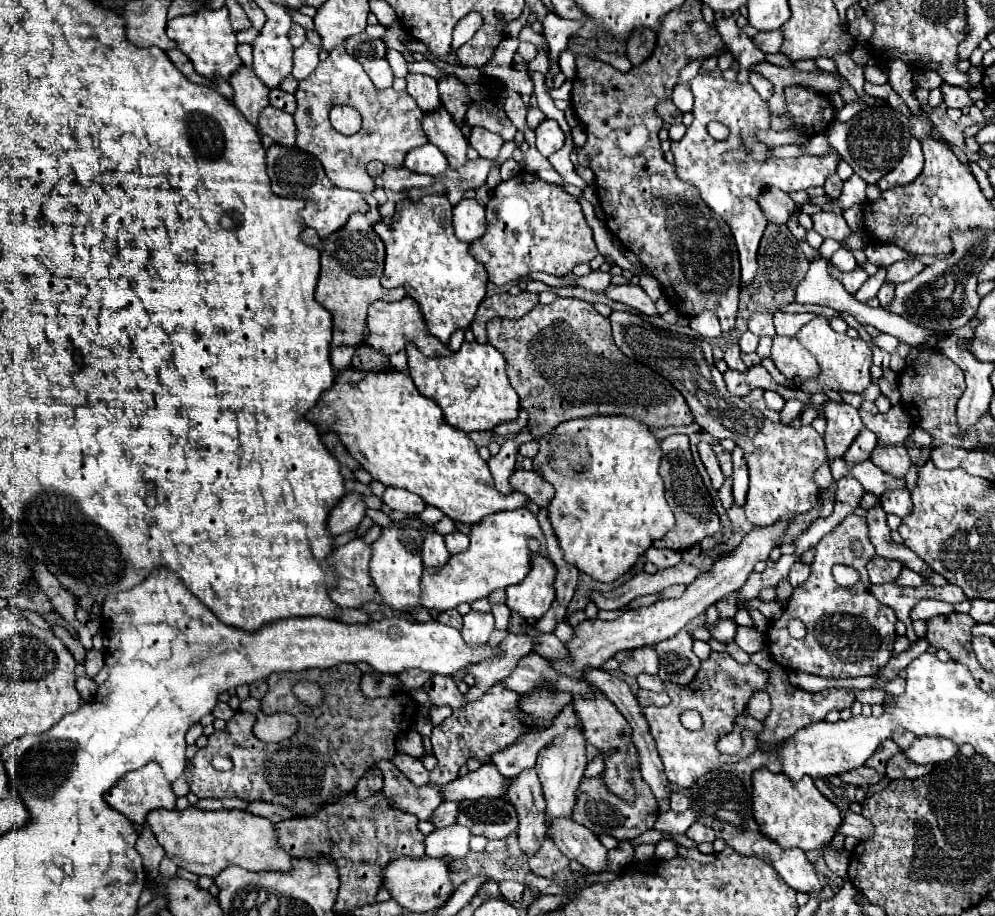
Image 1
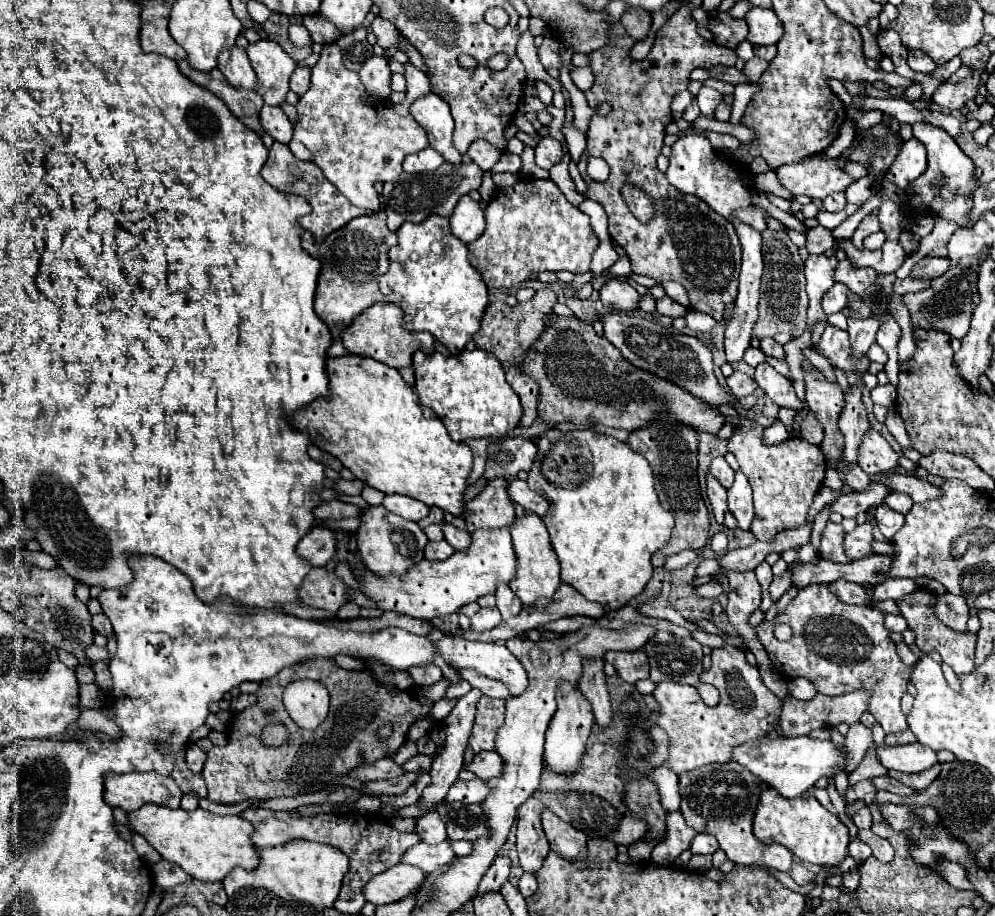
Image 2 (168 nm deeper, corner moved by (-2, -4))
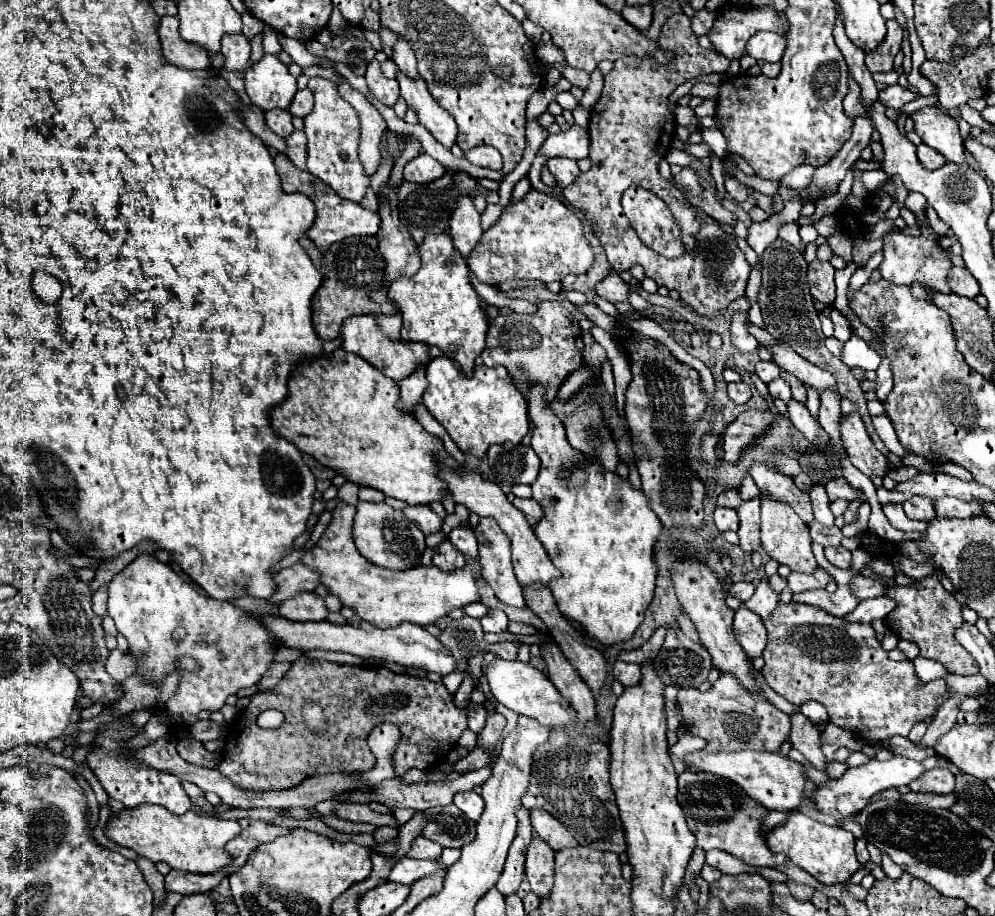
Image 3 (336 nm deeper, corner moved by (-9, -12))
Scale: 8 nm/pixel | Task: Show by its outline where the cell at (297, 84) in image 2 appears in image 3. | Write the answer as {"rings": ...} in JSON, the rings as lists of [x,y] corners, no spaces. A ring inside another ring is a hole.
{"rings":[[[305,88],[305,90],[299,90],[289,106],[289,112],[293,116],[299,116],[299,118],[305,118],[309,112],[313,110],[313,94]]]}

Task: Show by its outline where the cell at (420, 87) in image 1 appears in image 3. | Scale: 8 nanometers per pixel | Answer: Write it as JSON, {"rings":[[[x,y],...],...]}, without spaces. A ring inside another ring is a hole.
{"rings":[[[397,36],[397,42],[395,42],[395,46],[393,46],[393,62],[395,62],[397,68],[399,68],[401,72],[405,72],[407,76],[411,76],[411,78],[419,76],[419,74],[417,74],[415,52],[413,52],[413,48],[409,46],[409,42],[407,42],[405,38],[401,38],[401,36]]]}

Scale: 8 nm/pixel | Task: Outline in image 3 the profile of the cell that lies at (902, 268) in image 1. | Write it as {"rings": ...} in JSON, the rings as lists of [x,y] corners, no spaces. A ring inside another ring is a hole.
{"rings":[[[953,266],[953,270],[949,272],[949,286],[957,296],[967,296],[967,298],[975,298],[979,296],[979,286],[977,280],[969,274],[969,270],[965,268],[957,268]]]}

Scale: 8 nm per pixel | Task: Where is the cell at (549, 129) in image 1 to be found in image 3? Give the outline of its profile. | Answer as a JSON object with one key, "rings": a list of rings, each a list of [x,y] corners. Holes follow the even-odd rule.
{"rings":[[[551,158],[547,166],[549,166],[549,172],[555,176],[555,188],[561,188],[561,190],[573,184],[581,174],[577,168],[577,162],[567,158]]]}

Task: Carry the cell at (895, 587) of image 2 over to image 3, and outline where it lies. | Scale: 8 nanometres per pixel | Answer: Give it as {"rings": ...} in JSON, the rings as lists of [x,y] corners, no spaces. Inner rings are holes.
{"rings":[[[877,596],[877,598],[869,598],[869,600],[859,602],[853,612],[845,614],[845,620],[871,624],[877,618],[885,618],[893,608],[895,608],[895,600],[891,600],[887,596]]]}

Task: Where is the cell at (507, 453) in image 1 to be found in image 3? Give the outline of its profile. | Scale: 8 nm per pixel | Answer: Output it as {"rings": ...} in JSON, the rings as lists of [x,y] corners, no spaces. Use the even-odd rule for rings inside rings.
{"rings":[[[481,518],[475,528],[475,536],[479,540],[479,556],[481,576],[495,590],[497,598],[509,606],[523,608],[523,590],[513,574],[511,564],[511,546],[509,538],[499,530],[493,518]]]}

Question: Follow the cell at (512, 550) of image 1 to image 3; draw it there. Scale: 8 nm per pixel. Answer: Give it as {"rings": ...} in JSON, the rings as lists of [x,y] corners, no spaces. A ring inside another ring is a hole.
{"rings":[[[337,502],[331,516],[333,518],[323,536],[311,550],[307,550],[307,554],[303,554],[301,562],[305,562],[305,566],[313,566],[313,570],[321,574],[321,584],[329,594],[337,596],[343,606],[349,606],[361,620],[373,624],[375,628],[391,628],[405,620],[419,626],[429,626],[447,616],[451,608],[461,608],[479,600],[475,586],[475,576],[479,576],[477,560],[467,562],[463,570],[455,570],[451,574],[441,572],[435,566],[385,570],[363,558],[355,548],[351,534],[355,506]]]}

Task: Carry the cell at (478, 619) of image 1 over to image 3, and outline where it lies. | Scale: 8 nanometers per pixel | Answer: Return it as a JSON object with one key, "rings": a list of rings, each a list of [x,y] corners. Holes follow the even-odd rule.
{"rings":[[[489,610],[481,618],[481,624],[483,624],[485,632],[505,632],[509,620],[507,620],[507,616],[505,616],[503,610]]]}

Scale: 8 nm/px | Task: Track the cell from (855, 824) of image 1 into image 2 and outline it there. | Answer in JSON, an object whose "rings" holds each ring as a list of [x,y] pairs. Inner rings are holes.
{"rings":[[[858,830],[858,838],[862,842],[866,842],[872,848],[872,854],[882,860],[882,862],[890,862],[894,858],[894,848],[880,836],[876,836],[872,830]]]}

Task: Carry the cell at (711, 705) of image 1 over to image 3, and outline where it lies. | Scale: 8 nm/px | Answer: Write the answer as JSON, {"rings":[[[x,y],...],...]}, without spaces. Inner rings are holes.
{"rings":[[[721,674],[719,680],[705,692],[697,688],[683,688],[677,696],[683,722],[689,732],[705,738],[709,752],[733,752],[733,750],[769,750],[779,752],[781,744],[789,740],[791,718],[775,708],[761,694],[749,694],[733,674]],[[745,736],[745,740],[741,738]]]}

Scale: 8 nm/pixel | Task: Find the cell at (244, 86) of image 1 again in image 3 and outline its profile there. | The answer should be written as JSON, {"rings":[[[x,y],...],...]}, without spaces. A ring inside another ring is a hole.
{"rings":[[[227,34],[221,38],[221,52],[225,56],[225,70],[243,72],[251,56],[251,44],[243,34]]]}

